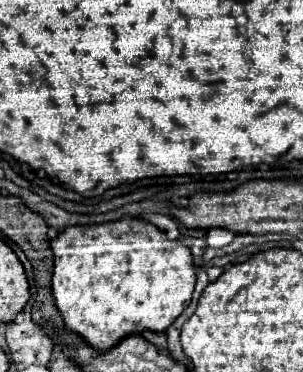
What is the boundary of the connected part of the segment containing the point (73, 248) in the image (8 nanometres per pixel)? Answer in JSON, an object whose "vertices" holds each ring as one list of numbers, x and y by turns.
{"vertices":[[125,216,117,222,67,226,57,238,51,240,51,250,55,256,53,298,57,310,65,326,89,340,93,348,111,348,117,340,121,340,121,336,141,334,143,330,165,332,191,302,195,288,191,252,179,240,167,240,165,232,151,222]]}

